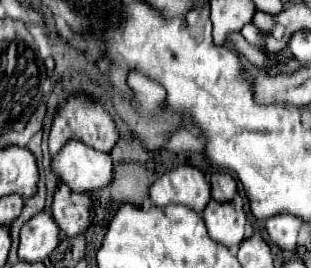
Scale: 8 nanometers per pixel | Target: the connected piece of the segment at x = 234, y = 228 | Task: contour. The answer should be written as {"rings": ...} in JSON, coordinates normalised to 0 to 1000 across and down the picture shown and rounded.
{"rings":[[[675,750],[669,772],[650,795],[669,877],[727,914],[759,922],[785,892],[785,840],[791,840],[791,795],[778,772],[759,772],[746,750]]]}

